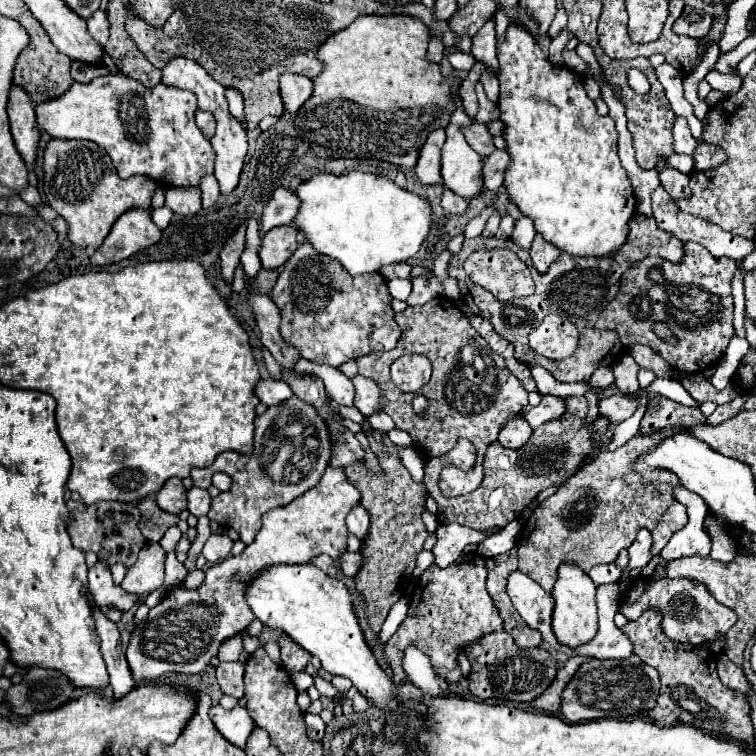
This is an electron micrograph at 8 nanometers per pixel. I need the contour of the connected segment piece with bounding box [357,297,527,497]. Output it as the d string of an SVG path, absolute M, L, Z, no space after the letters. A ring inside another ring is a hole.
M435 297L423 307L407 307L403 313L395 313L397 325L403 329L401 339L397 347L383 353L369 353L365 357L357 359L359 375L371 377L379 383L379 387L385 393L385 413L393 417L397 429L407 431L421 455L439 457L447 451L451 451L457 445L457 439L465 437L469 439L477 449L477 463L473 469L465 472L458 468L447 467L442 470L439 477L439 487L447 497L457 497L471 493L479 487L483 479L483 453L489 447L489 443L497 441L501 425L509 421L509 417L515 417L523 411L527 405L527 391L523 385L511 375L507 369L503 357L491 351L489 343L469 325L467 317L461 313L459 307L455 307L455 301L447 297ZM473 343L473 351L477 351L477 365L467 365L461 359L461 351L465 345ZM405 353L423 353L431 359L433 375L427 387L423 387L419 393L427 395L431 401L427 419L421 419L413 413L411 399L415 393L405 393L399 387L395 387L389 367L391 363L405 355Z

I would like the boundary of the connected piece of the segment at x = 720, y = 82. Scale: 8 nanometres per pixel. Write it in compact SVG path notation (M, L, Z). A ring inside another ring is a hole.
M711 71L711 73L707 73L705 81L711 85L711 89L721 91L725 97L729 97L729 95L737 93L737 91L739 91L739 87L741 87L741 79L739 79L735 73L721 75L719 71Z

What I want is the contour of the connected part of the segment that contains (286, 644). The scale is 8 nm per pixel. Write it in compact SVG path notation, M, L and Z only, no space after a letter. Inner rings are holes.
M285 633L279 637L279 647L281 647L281 665L289 671L289 673L297 673L297 671L305 671L307 663L311 661L311 653L305 653L305 649L301 649L299 645L293 645L293 641L289 641L289 637L285 637Z

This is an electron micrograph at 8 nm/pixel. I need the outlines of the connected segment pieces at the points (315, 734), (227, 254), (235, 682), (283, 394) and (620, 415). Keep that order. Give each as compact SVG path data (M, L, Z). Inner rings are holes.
M307 713L307 715L305 715L305 723L307 723L307 735L309 735L311 739L321 741L323 735L325 735L325 723L323 723L323 719L321 719L319 715Z
M241 225L235 235L225 243L223 251L221 251L221 273L227 281L233 279L233 271L239 263L239 257L245 249L245 225Z
M239 661L219 663L217 681L219 681L221 691L233 697L243 697L243 673L245 673L245 665Z
M261 379L255 387L255 393L265 405L279 405L289 397L295 397L293 389L285 381L273 381L273 379Z
M641 391L635 393L633 397L613 395L613 397L601 399L599 413L605 415L605 417L609 417L611 423L621 423L621 421L629 419L639 409L639 397L641 397Z

